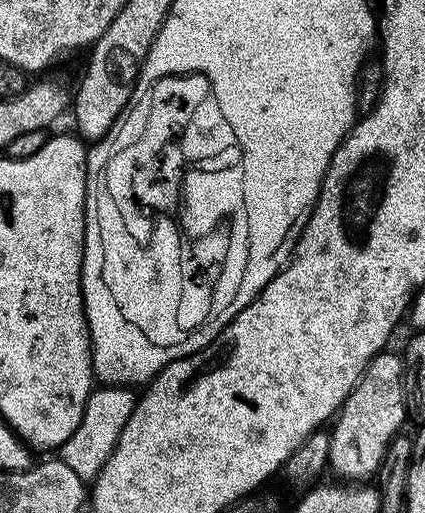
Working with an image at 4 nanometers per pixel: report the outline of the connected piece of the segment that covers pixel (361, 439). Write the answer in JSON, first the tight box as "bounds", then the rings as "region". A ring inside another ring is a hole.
{"bounds":[328,352,407,480],"region":[[[382,352],[371,359],[365,371],[361,373],[361,379],[335,415],[329,435],[331,452],[328,469],[334,470],[341,477],[338,479],[369,480],[367,478],[372,474],[374,477],[380,471],[387,444],[391,444],[391,440],[404,427],[401,425],[407,422],[405,359],[400,353],[389,353]]]}

